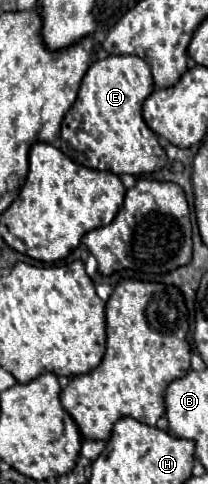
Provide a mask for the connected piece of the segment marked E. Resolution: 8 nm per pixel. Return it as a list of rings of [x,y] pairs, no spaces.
[[[111,54],[103,60],[95,60],[85,72],[77,100],[61,124],[59,148],[81,166],[109,170],[117,176],[139,176],[161,170],[167,162],[165,150],[159,146],[157,134],[149,130],[141,116],[141,106],[151,92],[153,76],[143,58]]]

